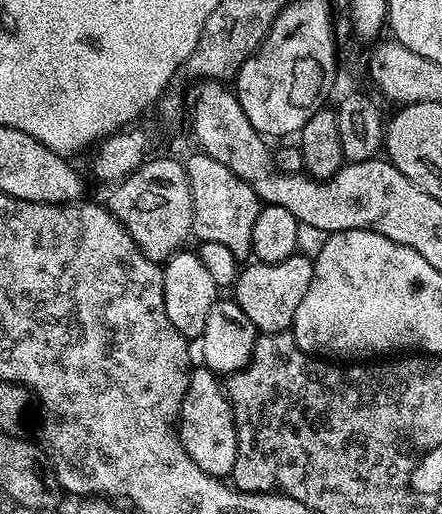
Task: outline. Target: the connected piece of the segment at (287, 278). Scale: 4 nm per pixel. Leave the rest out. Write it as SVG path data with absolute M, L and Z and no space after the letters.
M302 253L293 254L280 263L248 262L235 278L233 300L259 333L268 335L286 331L295 319L297 305L301 305L301 297L309 293L314 268L312 256Z

